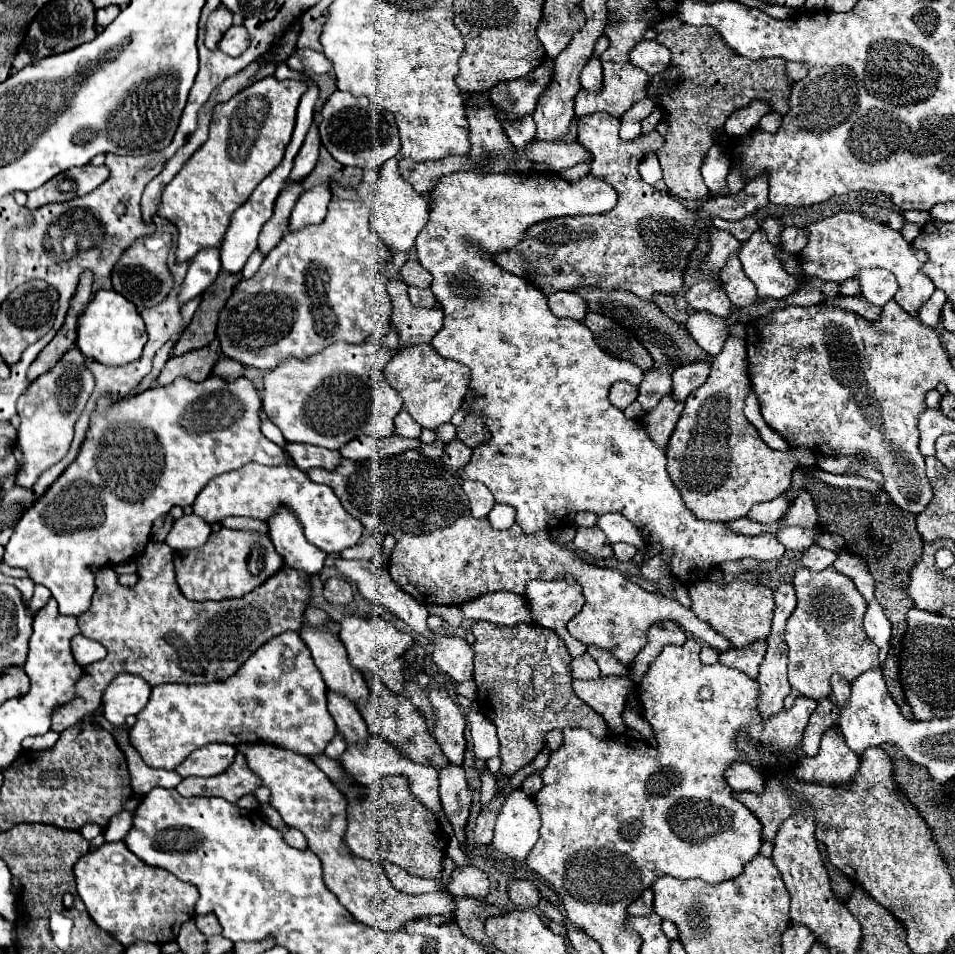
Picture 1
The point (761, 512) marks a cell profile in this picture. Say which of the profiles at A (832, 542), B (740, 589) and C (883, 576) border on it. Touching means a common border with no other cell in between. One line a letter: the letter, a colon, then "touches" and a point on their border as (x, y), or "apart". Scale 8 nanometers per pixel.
A: apart
B: apart
C: touches (788, 498)

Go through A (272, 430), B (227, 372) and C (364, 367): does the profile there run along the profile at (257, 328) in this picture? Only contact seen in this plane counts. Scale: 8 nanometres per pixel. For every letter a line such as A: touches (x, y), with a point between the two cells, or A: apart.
A: apart
B: touches (234, 360)
C: touches (316, 353)

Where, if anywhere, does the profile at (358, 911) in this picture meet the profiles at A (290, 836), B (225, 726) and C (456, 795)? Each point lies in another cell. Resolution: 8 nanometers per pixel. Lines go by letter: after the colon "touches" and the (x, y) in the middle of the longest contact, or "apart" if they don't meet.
A: touches (302, 834)
B: touches (291, 750)
C: apart

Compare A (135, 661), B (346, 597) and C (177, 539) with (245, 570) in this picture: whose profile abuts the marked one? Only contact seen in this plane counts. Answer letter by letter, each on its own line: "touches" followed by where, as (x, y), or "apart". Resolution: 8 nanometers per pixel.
A: touches (214, 599)
B: apart
C: touches (196, 547)

